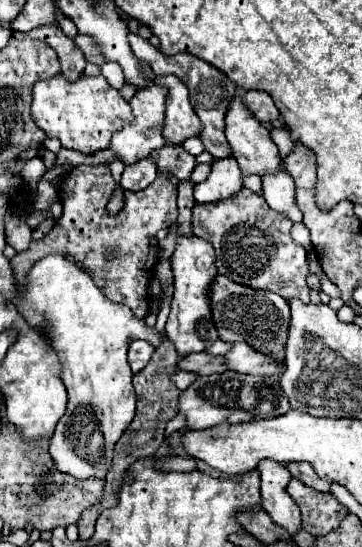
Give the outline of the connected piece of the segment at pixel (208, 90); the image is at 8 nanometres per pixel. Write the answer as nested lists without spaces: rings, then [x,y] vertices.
[[[130,33],[128,35],[128,43],[132,47],[132,53],[138,57],[138,59],[144,59],[150,63],[154,75],[162,75],[162,73],[174,73],[186,87],[188,87],[188,93],[190,93],[190,103],[198,115],[198,119],[202,121],[202,127],[204,131],[200,133],[200,141],[204,143],[204,149],[214,157],[214,159],[222,159],[222,157],[230,157],[232,155],[232,149],[226,141],[226,135],[224,135],[224,117],[226,117],[226,111],[232,103],[232,99],[236,97],[236,91],[238,87],[226,77],[222,75],[222,71],[218,71],[214,65],[206,63],[204,59],[200,57],[192,57],[190,53],[180,53],[180,55],[162,55],[156,47],[150,45],[148,39],[140,39],[136,33]]]

